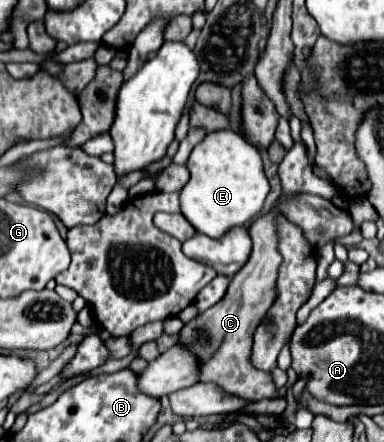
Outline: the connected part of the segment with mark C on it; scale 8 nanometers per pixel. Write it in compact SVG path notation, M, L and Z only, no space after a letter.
M273 208L267 216L257 218L249 226L249 236L253 240L251 258L231 278L225 296L215 306L197 314L191 322L187 322L177 338L177 344L189 348L197 360L199 382L215 382L225 392L253 402L279 396L271 374L257 370L251 362L253 332L275 300L275 280L277 280L277 268L281 264L281 254L277 250L277 234L273 228L275 214L277 208Z

